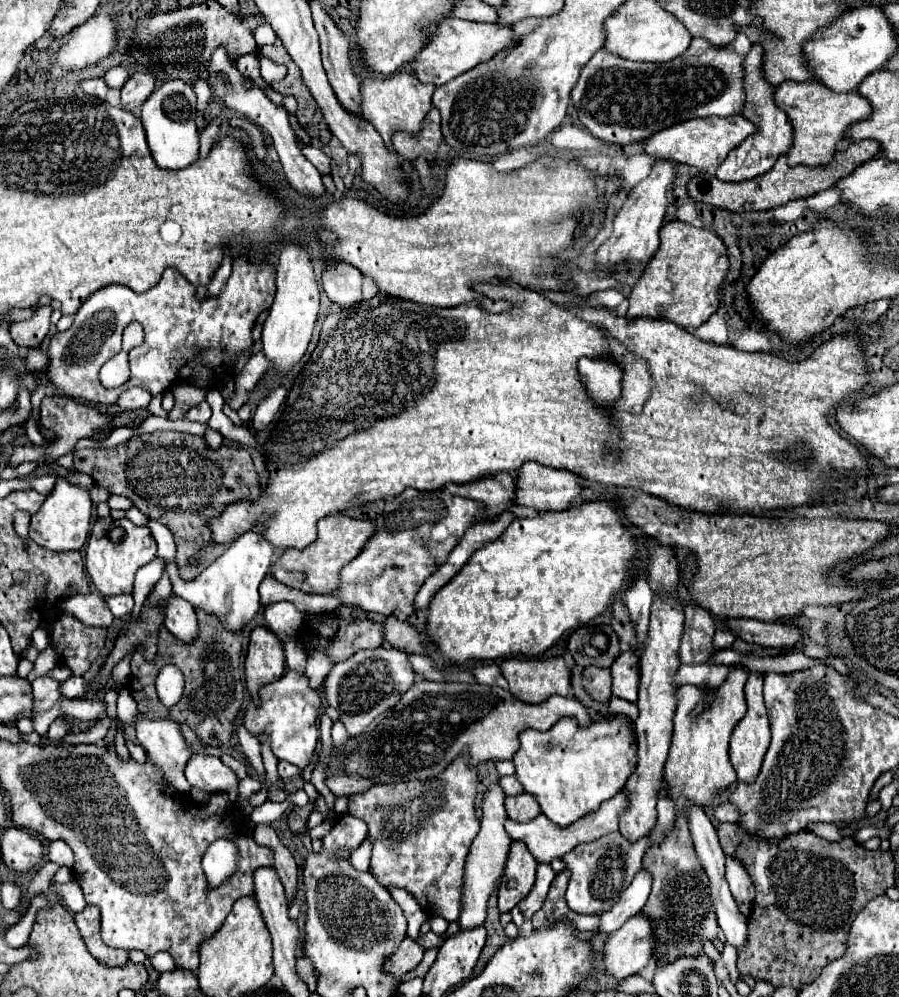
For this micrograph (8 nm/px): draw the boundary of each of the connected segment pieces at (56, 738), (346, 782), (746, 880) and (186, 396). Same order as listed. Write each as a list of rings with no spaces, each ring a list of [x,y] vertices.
[[[58,717],[58,719],[50,725],[50,729],[48,729],[48,739],[50,739],[50,743],[61,743],[68,731],[70,731],[70,727],[66,725],[66,721]]]
[[[344,773],[330,775],[326,783],[334,795],[354,795],[354,793],[362,793],[364,789],[374,785],[372,779],[356,777],[356,775],[344,775]]]
[[[726,857],[726,881],[730,885],[736,903],[750,905],[754,901],[754,885],[744,869],[744,865],[732,857]]]
[[[180,383],[176,387],[178,387],[178,401],[176,401],[174,409],[170,411],[170,419],[180,419],[184,409],[194,407],[194,405],[204,401],[204,389],[198,389],[198,387],[188,385],[188,383]]]

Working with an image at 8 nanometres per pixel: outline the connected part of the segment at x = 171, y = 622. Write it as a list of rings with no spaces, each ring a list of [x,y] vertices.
[[[170,595],[168,599],[162,601],[162,609],[164,609],[166,629],[178,639],[190,643],[190,639],[198,633],[198,621],[196,621],[194,607],[182,597]]]

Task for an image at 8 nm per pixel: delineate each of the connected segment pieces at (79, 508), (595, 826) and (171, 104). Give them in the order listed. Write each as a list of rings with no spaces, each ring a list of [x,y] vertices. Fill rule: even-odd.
[[[58,477],[52,493],[46,497],[40,511],[32,515],[30,539],[36,541],[40,547],[52,551],[76,551],[86,543],[90,531],[90,517],[92,517],[90,491],[84,489],[82,485],[72,485],[66,477]]]
[[[622,789],[612,799],[604,801],[598,811],[588,813],[586,817],[578,819],[576,823],[572,823],[568,827],[558,827],[546,815],[538,815],[536,819],[532,819],[528,823],[518,823],[518,821],[508,819],[506,821],[506,831],[510,833],[512,839],[524,841],[536,861],[550,863],[556,857],[564,857],[566,853],[570,853],[580,843],[590,843],[590,841],[596,841],[596,839],[600,839],[600,837],[604,837],[612,831],[618,831],[618,817],[622,815],[622,811],[626,811],[626,805],[628,805],[628,793],[626,793],[626,789]]]
[[[172,79],[156,87],[142,105],[142,123],[148,139],[150,153],[162,169],[184,169],[198,159],[198,131],[194,127],[196,93],[190,83]]]

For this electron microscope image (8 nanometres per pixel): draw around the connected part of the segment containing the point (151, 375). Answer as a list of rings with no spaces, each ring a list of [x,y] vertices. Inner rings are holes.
[[[240,257],[240,259],[234,259],[232,275],[230,275],[226,287],[220,291],[218,297],[196,299],[194,293],[196,293],[194,287],[176,269],[166,269],[160,283],[156,287],[152,287],[150,291],[140,293],[140,295],[132,293],[130,289],[128,291],[94,291],[80,305],[80,309],[76,311],[72,327],[66,329],[64,333],[56,333],[52,337],[52,341],[50,341],[50,361],[48,361],[48,383],[58,389],[58,395],[84,399],[84,401],[90,401],[90,403],[112,405],[112,403],[118,401],[124,387],[130,389],[130,387],[142,385],[152,395],[166,391],[166,387],[188,379],[190,373],[192,373],[194,363],[210,363],[214,383],[222,381],[228,367],[252,347],[250,331],[254,327],[256,317],[272,305],[272,299],[274,299],[274,293],[276,293],[274,271],[272,271],[270,265],[250,265],[244,257]],[[132,321],[138,321],[144,327],[144,343],[140,347],[130,349],[130,353],[128,353],[130,371],[132,371],[130,381],[124,387],[118,387],[118,389],[104,389],[98,381],[98,371],[110,357],[120,353],[122,331]]]

